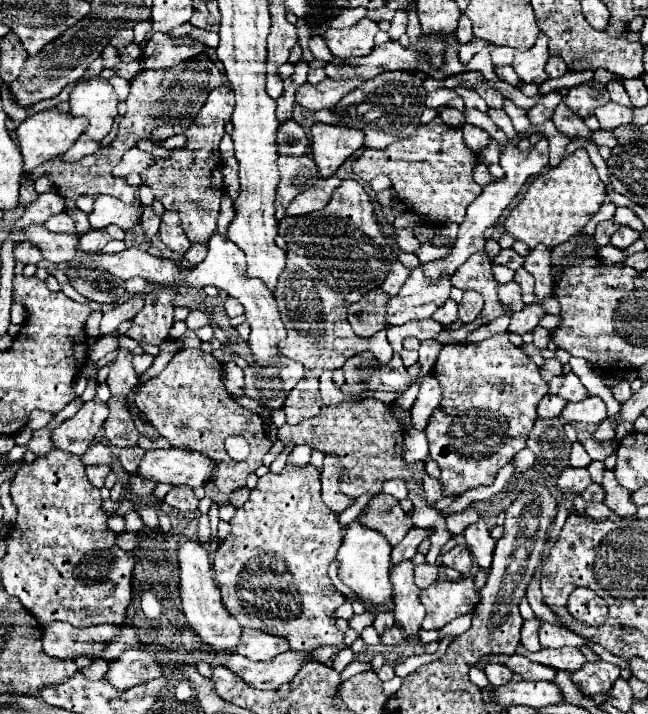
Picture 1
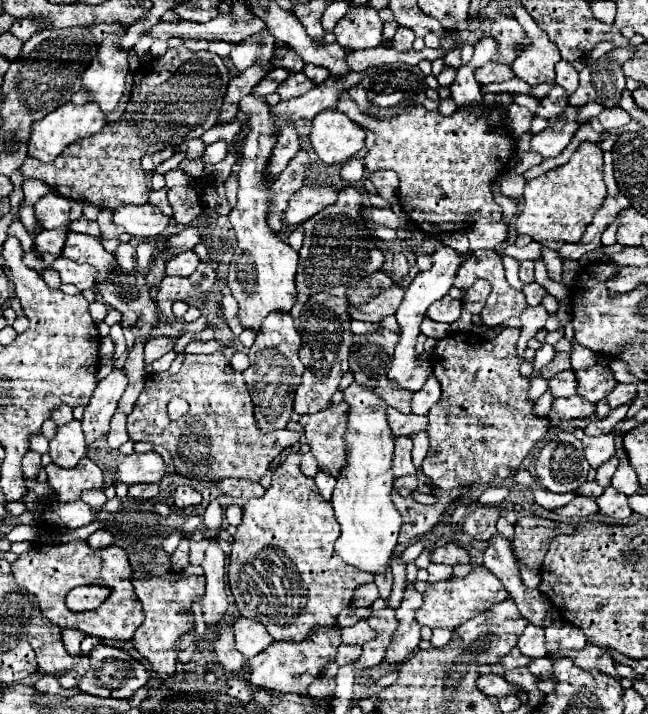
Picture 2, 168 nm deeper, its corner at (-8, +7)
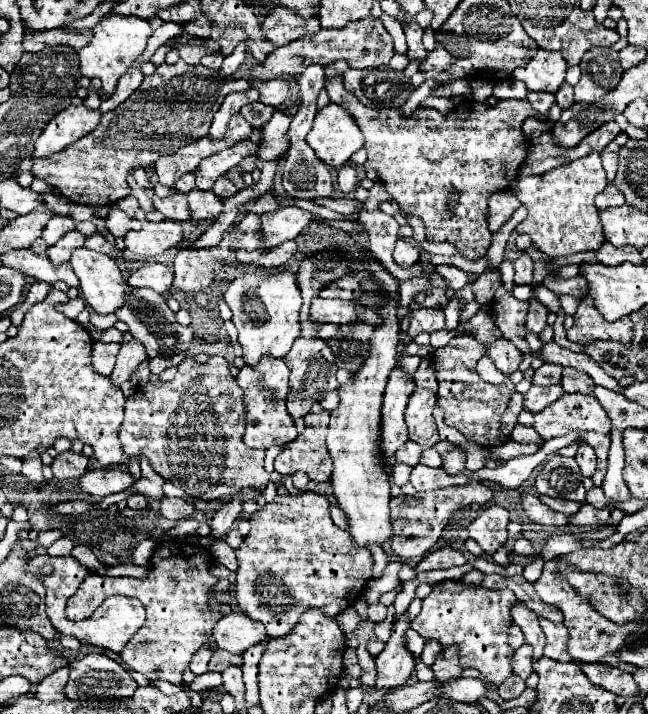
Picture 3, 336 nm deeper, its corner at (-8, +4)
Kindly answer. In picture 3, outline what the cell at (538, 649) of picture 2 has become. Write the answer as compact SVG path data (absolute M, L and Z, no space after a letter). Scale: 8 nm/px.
M523 643L513 655L513 673L521 679L527 679L533 673L533 647Z

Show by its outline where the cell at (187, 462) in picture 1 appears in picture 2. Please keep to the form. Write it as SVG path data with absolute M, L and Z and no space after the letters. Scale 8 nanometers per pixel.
M157 452L125 456L115 474L115 484L159 484L165 476L165 462Z

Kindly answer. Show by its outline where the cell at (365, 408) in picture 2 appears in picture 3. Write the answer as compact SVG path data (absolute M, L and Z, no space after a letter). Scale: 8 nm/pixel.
M379 263L369 265L369 271L379 281L381 291L391 295L391 301L379 309L379 315L385 319L383 325L377 327L375 335L371 337L371 355L353 375L347 385L339 387L341 403L335 411L331 411L331 423L327 431L327 449L333 457L333 495L339 507L347 515L349 535L355 547L367 547L369 543L385 547L393 539L391 515L389 515L389 501L391 501L391 471L385 463L381 453L381 407L385 385L391 369L397 363L397 347L399 347L399 317L397 317L397 293L399 281L389 275Z

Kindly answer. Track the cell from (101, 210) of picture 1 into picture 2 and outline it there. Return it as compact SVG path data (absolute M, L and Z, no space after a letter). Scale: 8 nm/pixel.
M153 204L119 206L113 214L113 222L123 226L127 234L139 240L161 236L169 226L169 218L161 214L161 210Z

